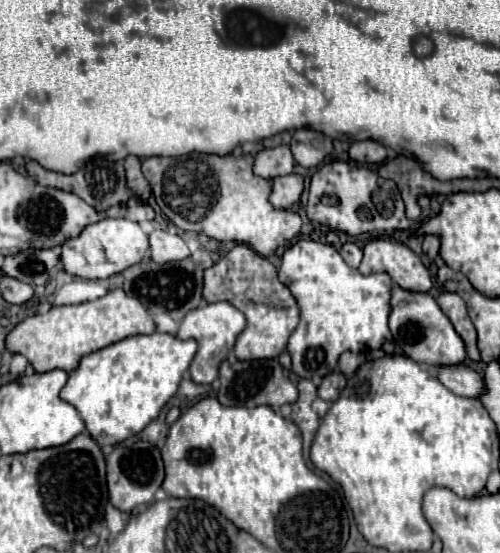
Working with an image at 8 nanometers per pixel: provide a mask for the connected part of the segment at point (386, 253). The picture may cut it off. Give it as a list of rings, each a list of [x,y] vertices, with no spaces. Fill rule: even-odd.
[[[372,239],[364,245],[364,257],[358,267],[362,275],[388,273],[390,279],[408,291],[428,291],[432,279],[420,257],[402,243]]]

